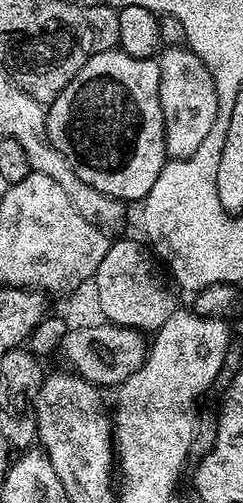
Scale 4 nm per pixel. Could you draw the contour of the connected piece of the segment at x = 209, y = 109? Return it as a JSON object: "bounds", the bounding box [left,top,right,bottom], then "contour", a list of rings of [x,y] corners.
{"bounds":[158,45,218,158],"contour":[[[187,45],[164,46],[159,51],[158,61],[167,157],[189,158],[198,152],[210,128],[214,128],[214,120],[218,116],[218,88],[214,84],[214,76],[210,76],[210,68],[206,68],[206,64],[202,64],[199,56]]]}

